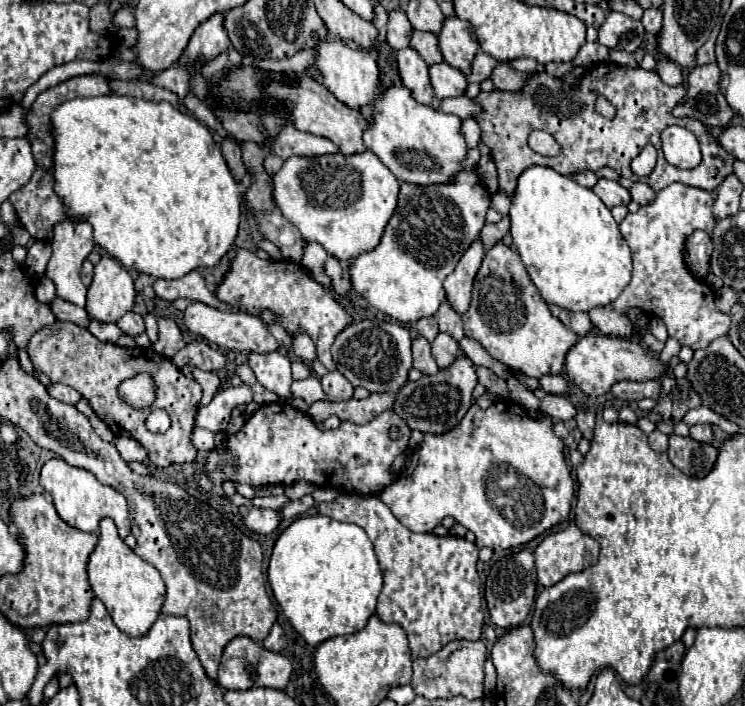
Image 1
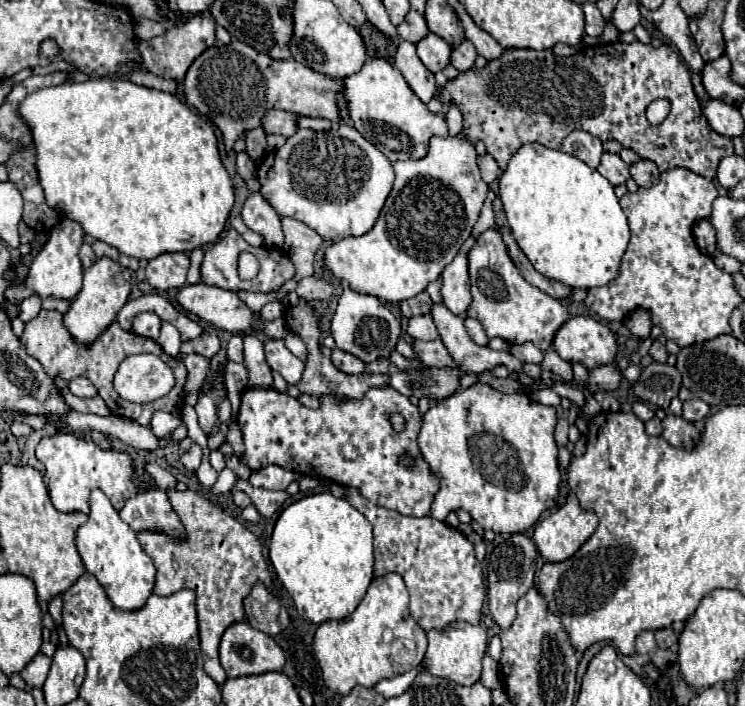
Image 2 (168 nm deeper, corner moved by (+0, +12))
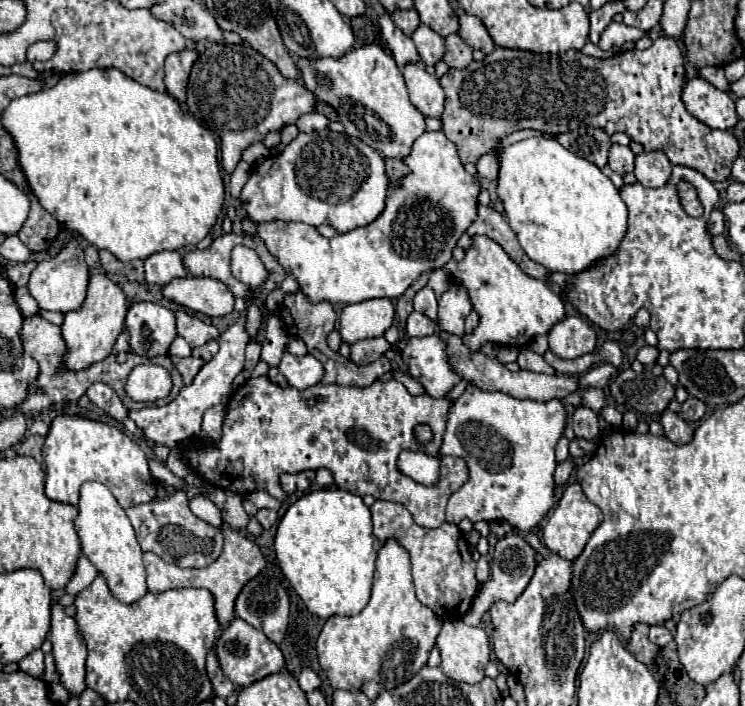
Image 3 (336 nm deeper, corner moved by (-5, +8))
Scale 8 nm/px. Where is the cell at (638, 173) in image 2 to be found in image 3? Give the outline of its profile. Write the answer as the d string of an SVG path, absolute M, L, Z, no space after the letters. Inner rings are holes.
M642 152L636 156L634 176L646 188L660 188L668 182L672 166L664 152Z

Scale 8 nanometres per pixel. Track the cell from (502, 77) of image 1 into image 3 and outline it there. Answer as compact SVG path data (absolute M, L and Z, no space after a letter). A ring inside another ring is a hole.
M462 14L460 16L460 30L458 34L462 36L462 40L474 48L474 50L482 50L484 54L490 54L494 52L496 44L494 40L490 38L488 30L484 28L484 24L476 18L476 16L470 16L470 14Z

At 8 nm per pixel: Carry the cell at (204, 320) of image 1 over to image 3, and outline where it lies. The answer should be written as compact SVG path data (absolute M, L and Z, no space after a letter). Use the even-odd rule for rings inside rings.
M186 276L180 280L172 280L162 288L164 298L174 300L176 304L206 314L210 318L226 316L234 310L232 292L218 280L212 278L196 278Z

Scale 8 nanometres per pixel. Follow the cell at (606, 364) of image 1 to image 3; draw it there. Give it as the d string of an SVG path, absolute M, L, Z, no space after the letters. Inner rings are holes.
M566 316L548 332L550 350L560 358L578 358L596 350L596 332L582 316Z

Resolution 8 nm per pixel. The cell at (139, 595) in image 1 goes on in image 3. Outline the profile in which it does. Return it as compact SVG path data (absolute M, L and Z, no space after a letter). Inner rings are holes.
M86 482L80 488L78 518L74 520L76 534L82 544L82 554L94 564L94 568L106 578L110 592L124 604L138 602L146 592L146 568L142 562L142 548L136 540L134 528L120 508L112 492L100 482Z

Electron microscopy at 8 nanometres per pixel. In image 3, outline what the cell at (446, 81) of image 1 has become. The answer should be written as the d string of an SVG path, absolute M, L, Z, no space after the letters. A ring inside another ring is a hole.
M422 24L414 34L412 40L416 44L418 56L422 58L422 62L426 66L436 66L442 58L444 58L444 38L440 34L436 34L432 28L428 28L426 24Z

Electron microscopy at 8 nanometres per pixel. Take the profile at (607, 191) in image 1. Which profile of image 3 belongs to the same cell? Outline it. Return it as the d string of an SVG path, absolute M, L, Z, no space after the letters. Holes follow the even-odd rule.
M614 144L610 148L610 156L608 156L608 166L612 168L612 172L624 176L628 172L634 172L634 154L628 146L618 146Z

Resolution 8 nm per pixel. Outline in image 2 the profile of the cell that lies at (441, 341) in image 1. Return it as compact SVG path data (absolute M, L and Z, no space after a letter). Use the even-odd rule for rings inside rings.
M427 314L409 318L405 332L407 332L413 340L435 340L435 338L439 338L437 328L435 328L431 316L427 316Z

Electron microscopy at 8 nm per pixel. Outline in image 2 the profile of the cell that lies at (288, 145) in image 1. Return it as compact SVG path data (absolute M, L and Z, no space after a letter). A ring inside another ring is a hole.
M301 118L299 126L301 128L313 128L313 130L329 130L331 122L323 120L323 118Z

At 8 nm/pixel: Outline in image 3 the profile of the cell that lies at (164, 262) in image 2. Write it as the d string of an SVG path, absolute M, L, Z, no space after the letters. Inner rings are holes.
M164 250L164 252L156 252L156 254L148 256L144 260L144 270L146 270L146 282L158 284L158 286L166 286L174 278L186 276L182 256L176 250L174 252Z

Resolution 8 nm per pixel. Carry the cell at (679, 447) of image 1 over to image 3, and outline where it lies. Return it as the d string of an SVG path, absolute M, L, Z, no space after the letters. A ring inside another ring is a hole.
M664 410L660 414L660 424L664 426L664 436L674 444L688 444L694 438L694 430L688 422L684 422L678 414Z

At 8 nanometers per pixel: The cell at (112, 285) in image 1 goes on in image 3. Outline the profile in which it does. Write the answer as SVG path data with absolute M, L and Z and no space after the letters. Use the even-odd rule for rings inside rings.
M94 274L88 284L88 296L82 304L82 308L72 310L64 316L62 324L62 336L68 348L68 356L64 358L64 366L70 370L84 370L94 362L104 360L118 338L118 334L124 330L124 320L128 314L128 300L122 288L108 278L106 274Z

